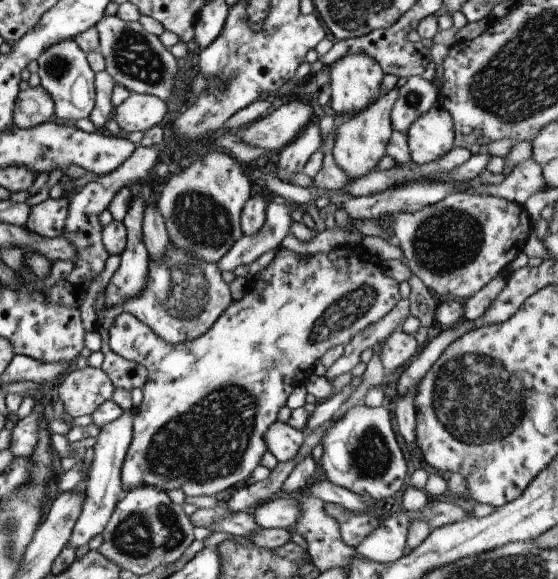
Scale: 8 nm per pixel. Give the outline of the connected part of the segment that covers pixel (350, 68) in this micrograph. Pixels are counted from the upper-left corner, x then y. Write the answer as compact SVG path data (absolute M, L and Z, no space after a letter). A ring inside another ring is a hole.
M349 53L344 58L334 62L329 68L329 84L332 88L330 108L335 115L350 114L354 116L362 113L370 105L382 98L382 82L384 78L382 68L363 53Z

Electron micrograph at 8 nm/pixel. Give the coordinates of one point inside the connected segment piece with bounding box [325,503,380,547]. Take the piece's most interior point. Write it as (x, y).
(354, 527)

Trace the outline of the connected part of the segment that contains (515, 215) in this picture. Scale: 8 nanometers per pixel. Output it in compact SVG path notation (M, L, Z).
M470 191L452 193L442 201L424 206L414 213L401 211L396 215L385 215L382 219L391 220L395 244L404 253L404 260L409 270L418 276L430 291L433 290L440 296L448 294L454 298L471 298L497 275L507 272L511 262L523 252L532 230L532 221L524 206Z

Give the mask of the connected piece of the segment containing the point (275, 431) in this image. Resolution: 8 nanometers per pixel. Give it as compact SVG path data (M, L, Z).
M277 420L265 435L267 450L276 457L278 463L291 462L303 448L305 435L287 423Z

